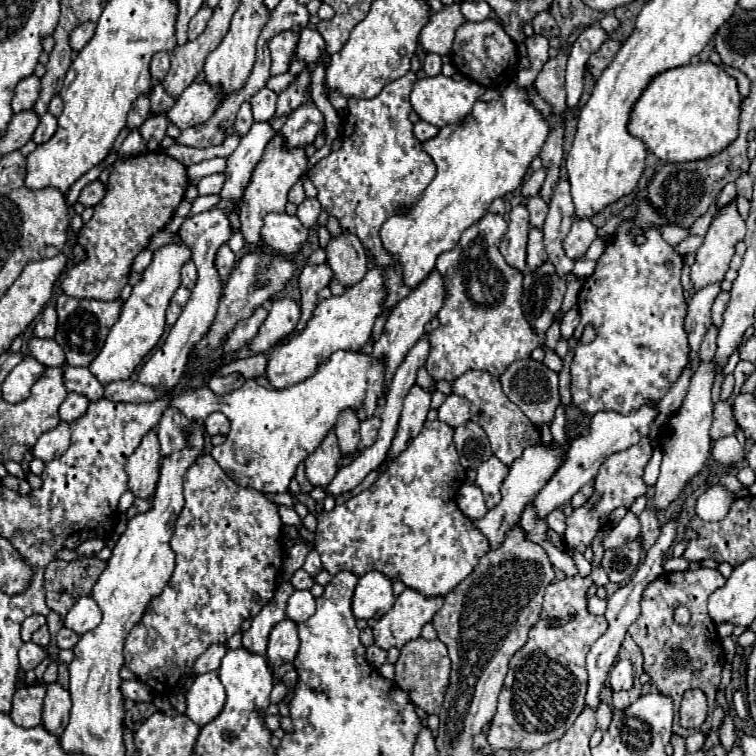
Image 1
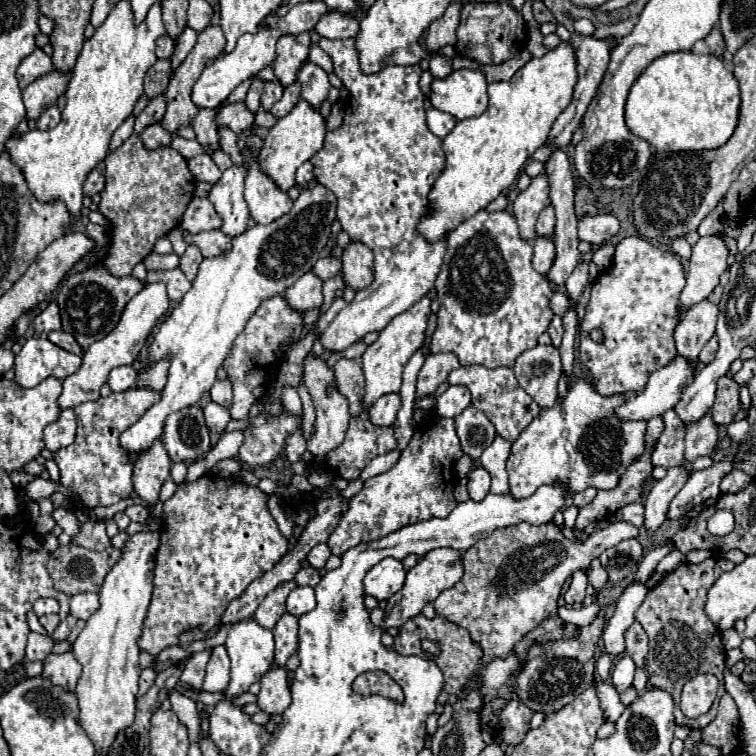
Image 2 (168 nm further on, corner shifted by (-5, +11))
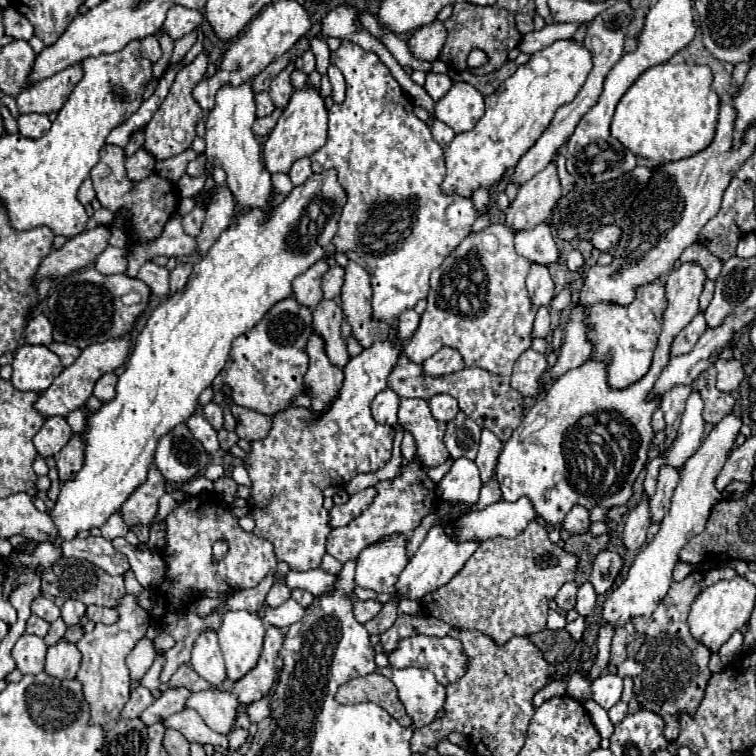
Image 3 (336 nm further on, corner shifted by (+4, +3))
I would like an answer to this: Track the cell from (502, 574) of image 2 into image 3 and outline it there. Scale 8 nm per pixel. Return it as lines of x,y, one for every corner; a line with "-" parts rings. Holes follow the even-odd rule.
535,520
517,538
511,538
511,540
495,538
495,540
485,540
483,544
479,544
479,548
461,568
461,572
451,580
451,584
445,584
443,588
437,588
435,592
423,596
419,604
423,612
427,612
429,616
439,618
441,622
451,624
461,630
483,632
497,646
503,646
513,636
529,636
529,634
545,630
549,602
555,598
555,594
565,582
571,582
575,578
577,562
579,558
575,554
569,554
559,544
551,542
547,536
545,524

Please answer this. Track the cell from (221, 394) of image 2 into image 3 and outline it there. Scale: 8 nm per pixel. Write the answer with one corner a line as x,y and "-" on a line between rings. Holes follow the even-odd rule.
209,402
207,406
203,406
203,416
211,422
211,426
215,430
221,430
223,428
223,410
219,408
219,404

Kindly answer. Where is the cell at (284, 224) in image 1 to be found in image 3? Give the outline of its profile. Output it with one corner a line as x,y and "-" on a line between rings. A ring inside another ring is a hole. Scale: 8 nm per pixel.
251,84
243,86
223,86
217,92
217,104
207,116
207,134
205,134
205,156
207,162
219,166
227,172
227,186
243,208
259,208
271,210
273,200
273,184
271,174
265,170
261,162
261,146
251,130
255,122
255,100

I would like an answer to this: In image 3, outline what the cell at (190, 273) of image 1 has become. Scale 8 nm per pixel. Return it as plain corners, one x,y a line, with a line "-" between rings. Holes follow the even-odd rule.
183,262
183,264
175,266
175,270
171,272
171,294
175,294
177,290
181,290
187,284
191,270
193,270
191,262

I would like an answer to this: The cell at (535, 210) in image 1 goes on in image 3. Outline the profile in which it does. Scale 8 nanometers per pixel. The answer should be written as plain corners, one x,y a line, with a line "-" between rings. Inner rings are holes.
547,222
535,226
533,230
523,230
515,234
515,250
525,256
529,262
537,264
553,264
559,258
559,250
551,228

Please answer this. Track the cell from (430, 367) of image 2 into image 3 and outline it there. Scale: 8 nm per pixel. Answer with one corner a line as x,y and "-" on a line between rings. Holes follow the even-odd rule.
441,348
435,356
431,356
423,362
425,376
433,376
433,378
447,376
447,374
463,370
463,368
465,368
463,358
453,348

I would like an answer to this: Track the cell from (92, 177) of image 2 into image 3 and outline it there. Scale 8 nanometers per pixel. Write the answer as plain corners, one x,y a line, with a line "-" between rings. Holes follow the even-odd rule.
87,178
87,180
81,184
77,198
79,198
81,204
89,204
89,202
95,198
95,190
93,190
93,184
91,184
91,178

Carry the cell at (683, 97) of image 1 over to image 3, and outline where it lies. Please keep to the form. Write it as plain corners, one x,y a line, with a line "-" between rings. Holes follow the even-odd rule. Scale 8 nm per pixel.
671,62
651,66
635,80
635,84
619,100
613,122
611,122
611,134
635,156
649,158
657,164
689,158
701,152
703,148
707,148
707,144
711,144
711,140
715,138
717,116
719,116
719,96
711,84
713,84
713,72
709,66
671,64

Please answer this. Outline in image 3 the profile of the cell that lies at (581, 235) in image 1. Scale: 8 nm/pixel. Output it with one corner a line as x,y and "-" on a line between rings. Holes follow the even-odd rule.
601,226
599,230
593,232
591,236
591,244
593,248
607,252
609,248
613,248
621,238
621,228
619,226

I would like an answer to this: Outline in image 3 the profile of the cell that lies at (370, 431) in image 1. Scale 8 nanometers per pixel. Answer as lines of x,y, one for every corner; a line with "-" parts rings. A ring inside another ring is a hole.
383,390
371,402
371,414
379,424
395,426
397,424
397,410
399,410
399,396
393,390

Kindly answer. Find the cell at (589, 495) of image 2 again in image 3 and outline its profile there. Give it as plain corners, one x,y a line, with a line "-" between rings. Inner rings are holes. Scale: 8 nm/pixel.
573,506
569,510
569,514
565,516
563,520
563,528
569,532
569,534
583,534
589,530
589,510
583,508
583,506

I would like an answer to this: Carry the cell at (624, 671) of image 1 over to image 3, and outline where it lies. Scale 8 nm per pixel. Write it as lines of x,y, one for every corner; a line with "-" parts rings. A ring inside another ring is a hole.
601,674
599,678
593,680
591,684
593,690
593,700
603,706
605,710
609,710
611,706
615,706
621,700
621,690
623,690
623,678
619,674

